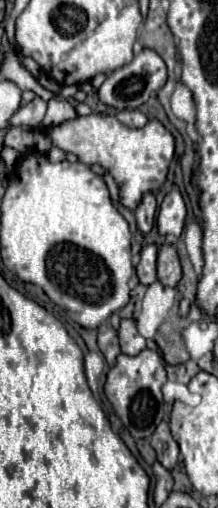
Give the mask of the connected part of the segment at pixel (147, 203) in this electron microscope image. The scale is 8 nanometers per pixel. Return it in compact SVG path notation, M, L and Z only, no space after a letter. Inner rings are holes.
M146 194L140 200L140 204L134 210L134 216L136 216L138 228L142 230L142 234L148 234L154 226L154 216L156 216L156 198L154 198L154 194Z

